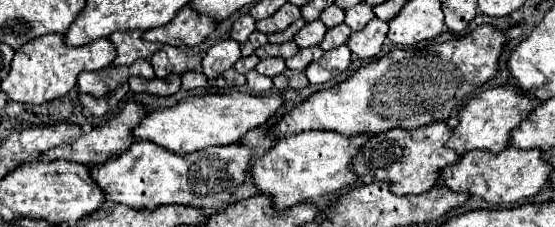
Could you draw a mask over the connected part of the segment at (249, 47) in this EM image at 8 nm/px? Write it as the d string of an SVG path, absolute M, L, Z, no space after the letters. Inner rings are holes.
M254 31L254 35L250 35L250 39L242 45L242 55L248 57L248 55L252 55L262 45L266 45L266 35L262 35L260 31Z

